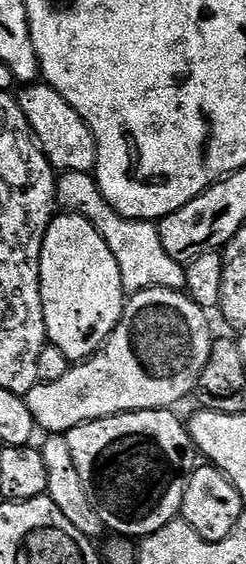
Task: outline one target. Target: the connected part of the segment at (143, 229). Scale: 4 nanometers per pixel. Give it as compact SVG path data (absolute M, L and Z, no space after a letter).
M86 171L62 172L57 179L57 203L60 208L88 219L97 233L101 233L105 245L109 245L121 269L124 292L134 293L151 288L182 292L186 288L187 268L184 264L173 261L169 253L165 253L158 226L145 219L126 219L124 215L117 213L111 208L109 201L105 201L94 174Z

